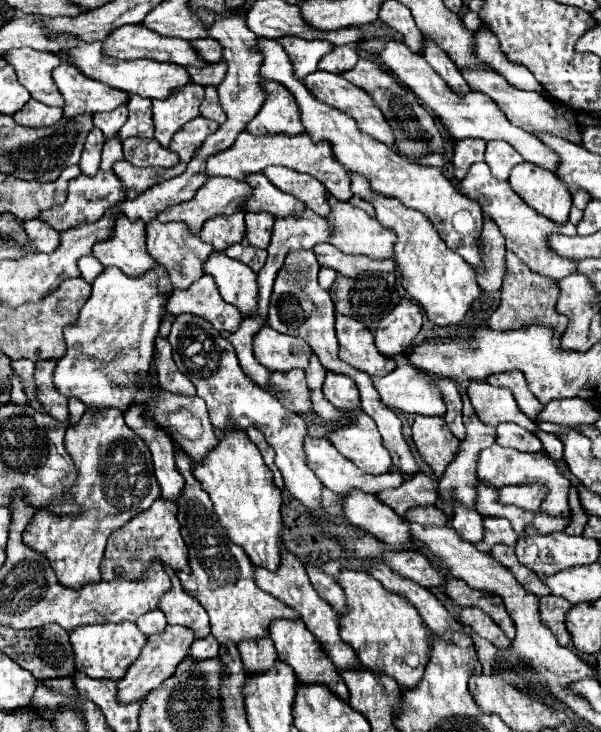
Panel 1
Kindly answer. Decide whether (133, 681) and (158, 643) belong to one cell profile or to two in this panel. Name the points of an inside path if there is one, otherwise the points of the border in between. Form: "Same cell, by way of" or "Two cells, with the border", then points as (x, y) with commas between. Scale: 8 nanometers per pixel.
Same cell, by way of (160, 652)

